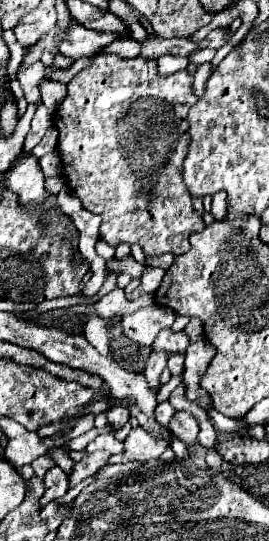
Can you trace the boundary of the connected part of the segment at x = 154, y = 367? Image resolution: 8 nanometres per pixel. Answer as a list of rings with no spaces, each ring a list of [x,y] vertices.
[[[152,350],[150,356],[148,356],[146,362],[144,362],[144,376],[146,376],[146,380],[150,382],[150,386],[154,386],[156,390],[160,388],[158,378],[160,378],[162,370],[166,368],[166,360],[168,360],[166,352],[156,352],[156,350]]]

